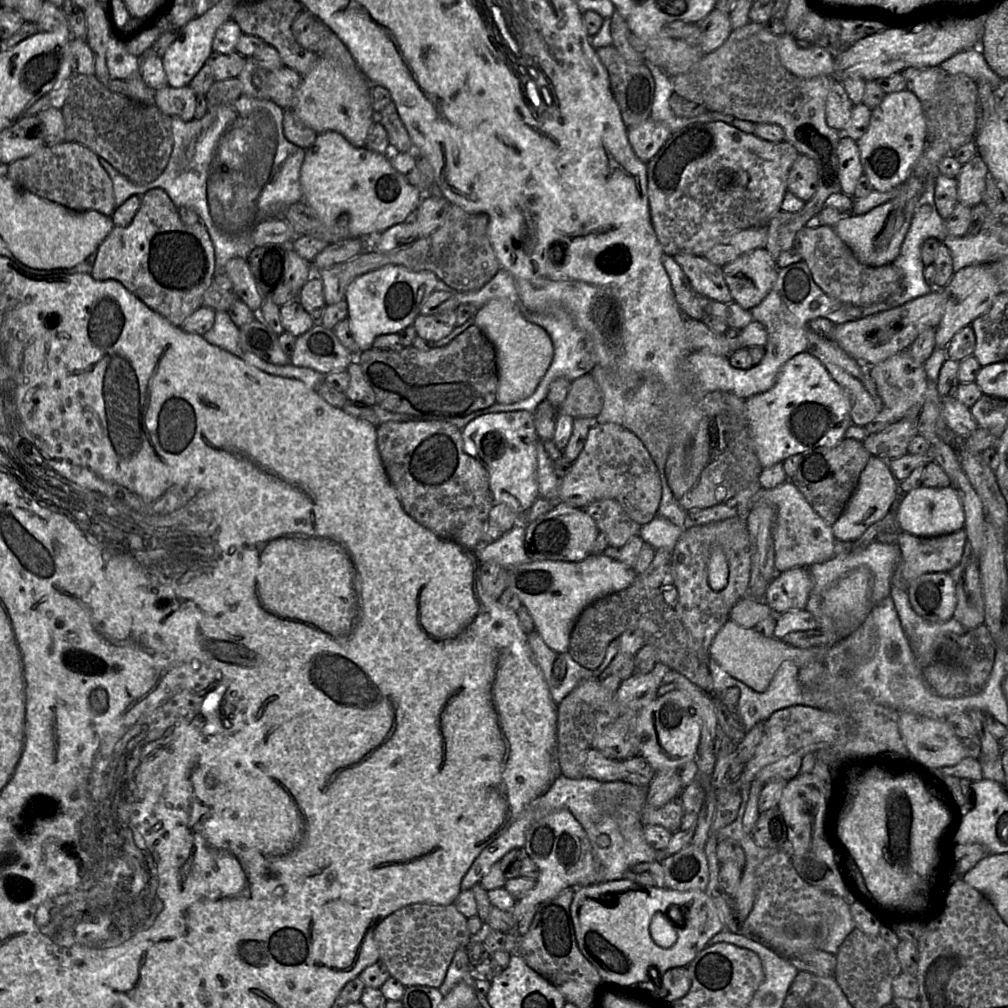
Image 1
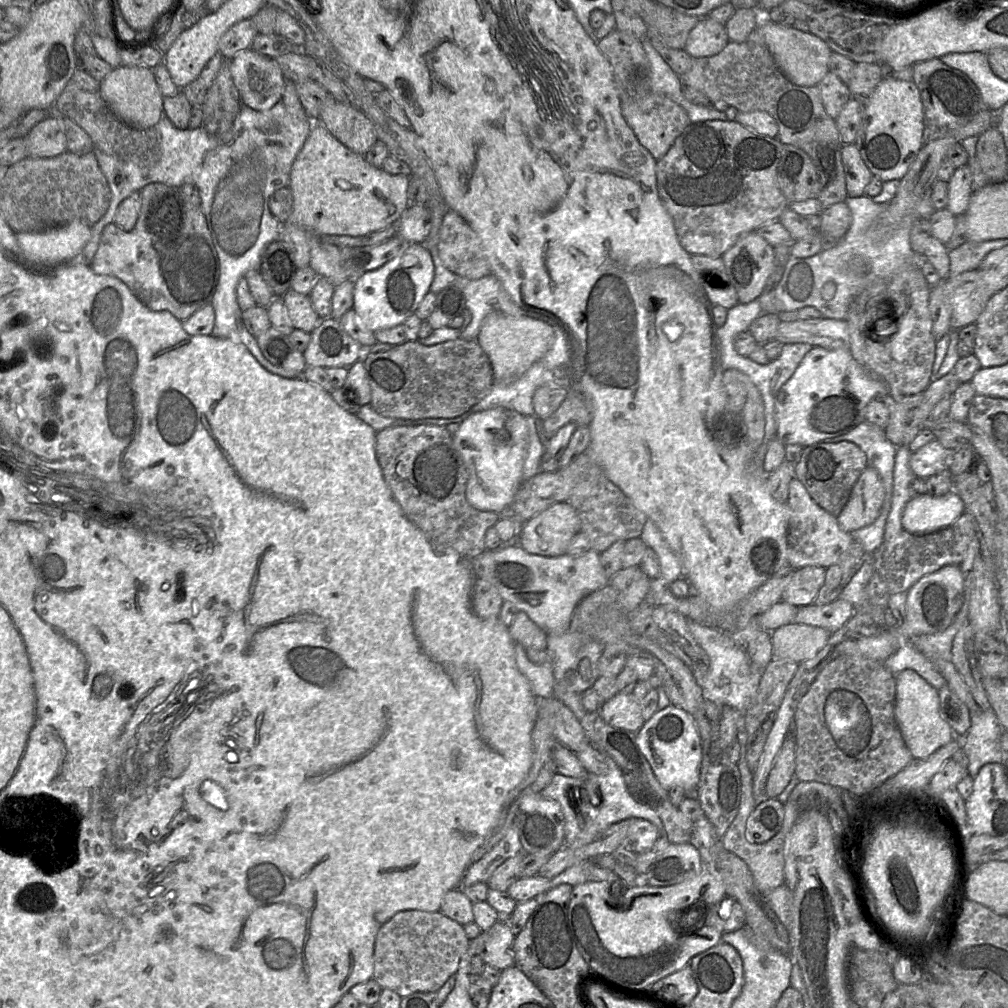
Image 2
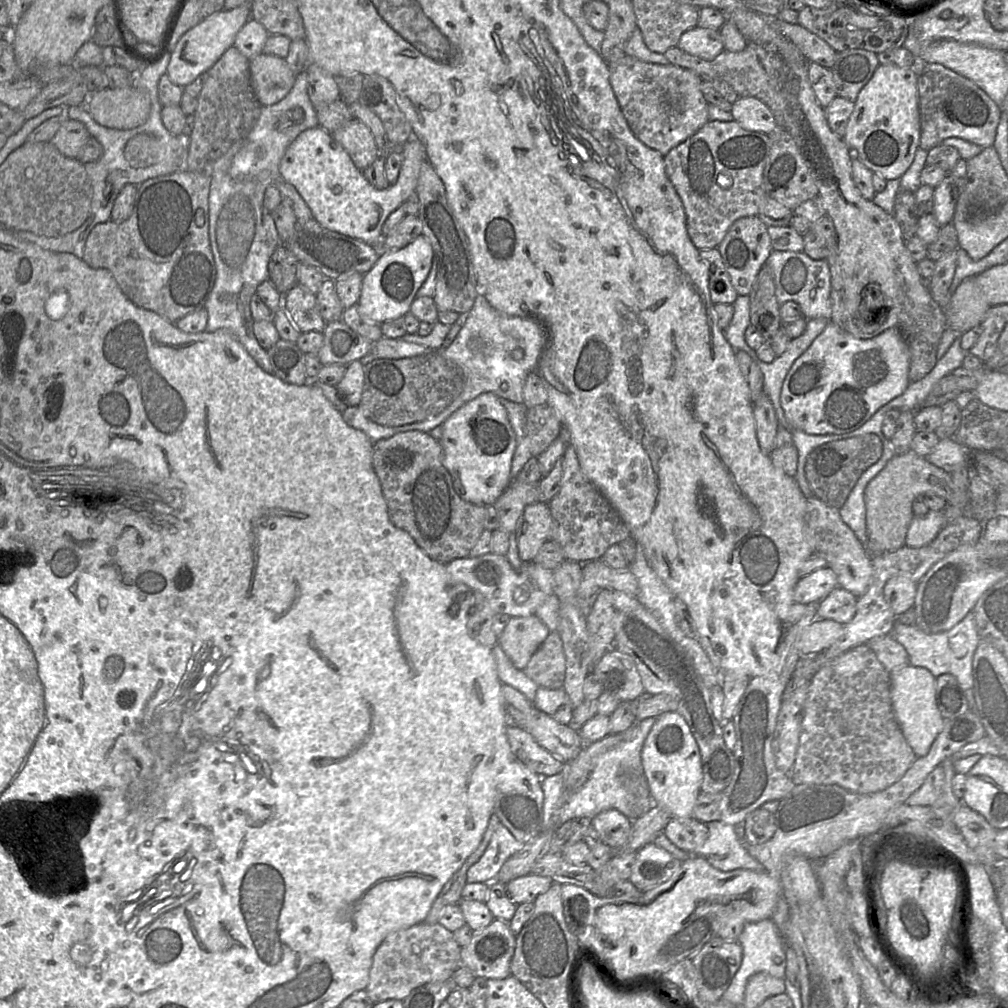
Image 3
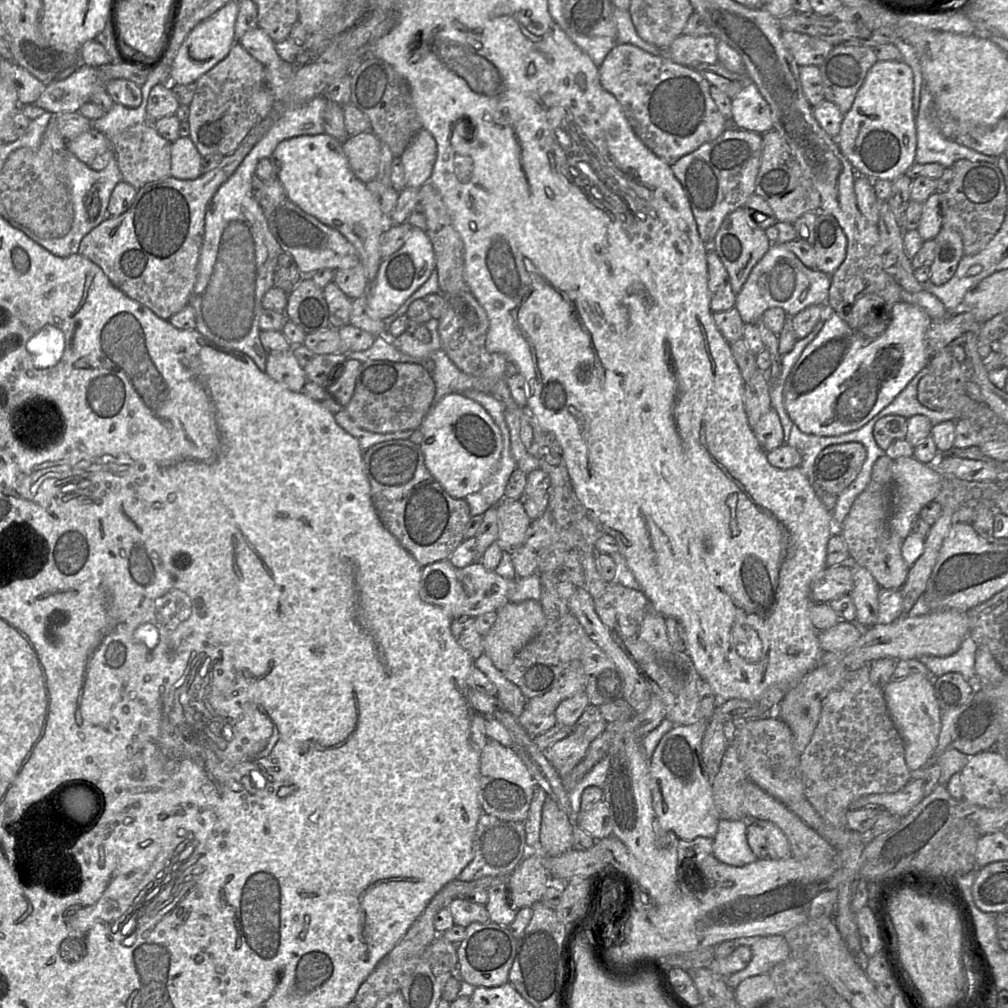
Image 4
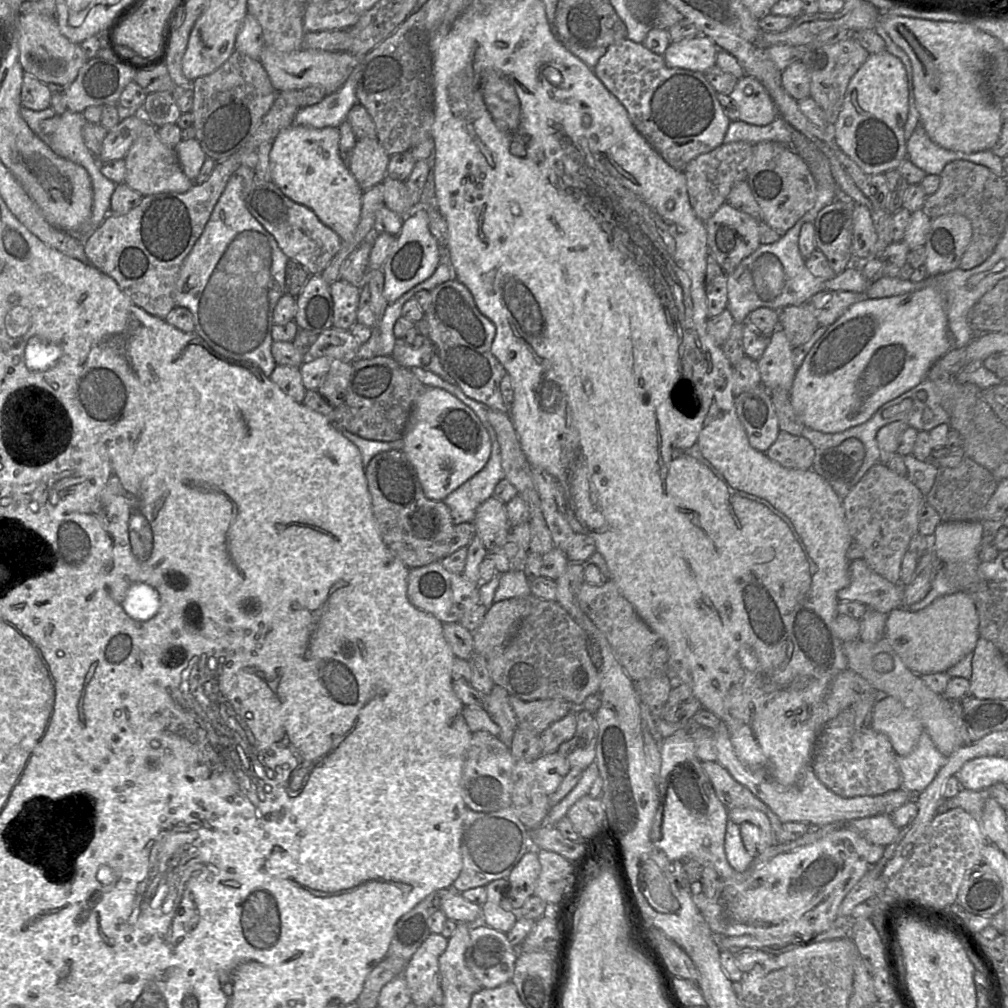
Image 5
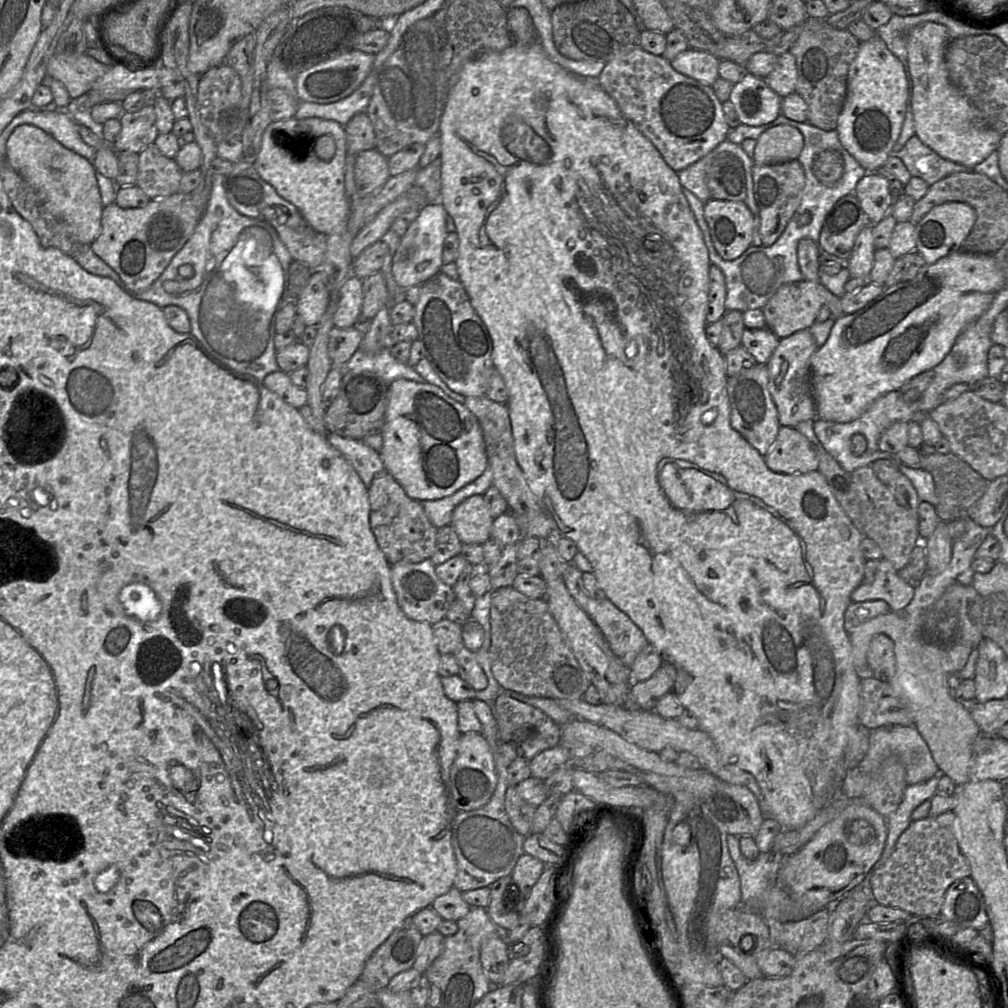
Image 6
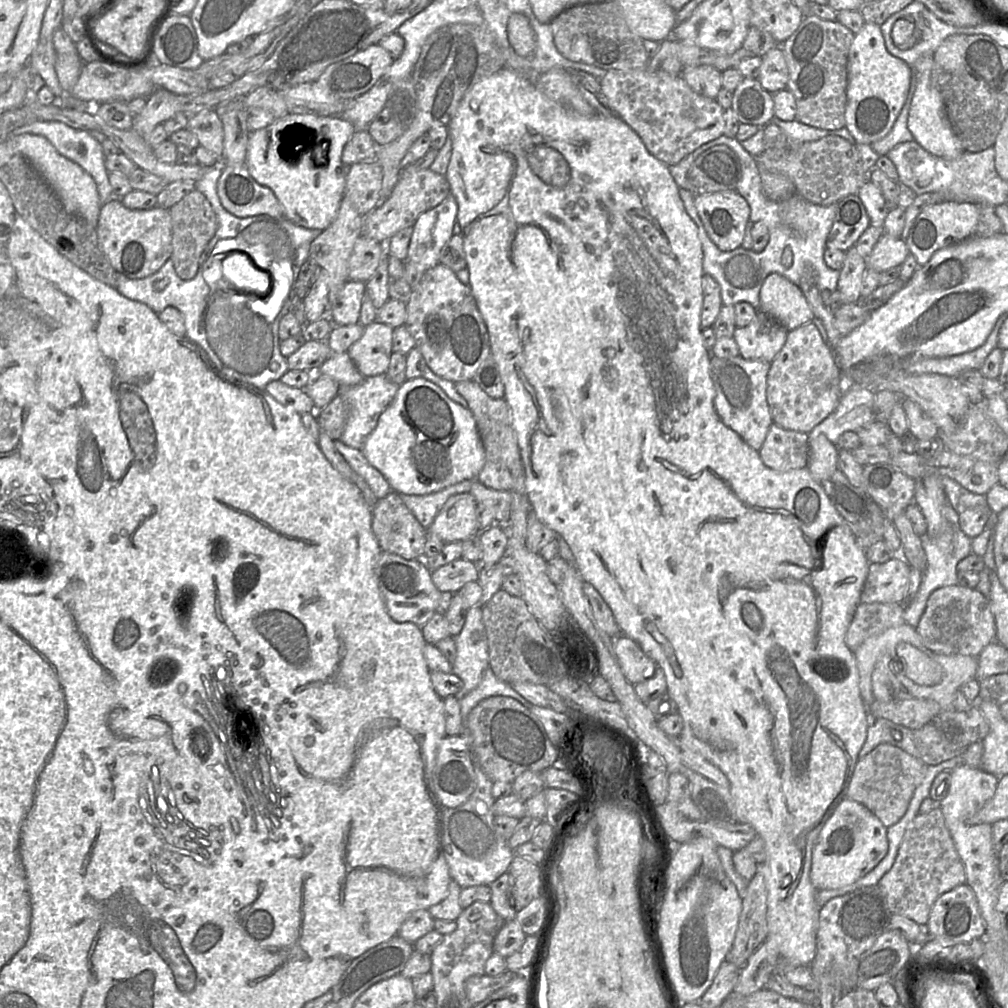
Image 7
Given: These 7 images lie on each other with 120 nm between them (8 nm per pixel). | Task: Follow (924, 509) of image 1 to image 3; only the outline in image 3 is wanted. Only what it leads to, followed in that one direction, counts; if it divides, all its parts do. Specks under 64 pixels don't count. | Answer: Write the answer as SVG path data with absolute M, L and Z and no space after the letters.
M929 510L923 516L914 516L909 524L905 545L911 548L921 548L929 544L946 525L943 510Z

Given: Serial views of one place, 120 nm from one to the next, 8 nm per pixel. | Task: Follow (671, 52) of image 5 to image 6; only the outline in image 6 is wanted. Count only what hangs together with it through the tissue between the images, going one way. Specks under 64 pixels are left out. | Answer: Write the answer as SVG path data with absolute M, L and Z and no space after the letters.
M688 48L670 64L677 72L711 87L719 77L719 62L718 58L706 51Z

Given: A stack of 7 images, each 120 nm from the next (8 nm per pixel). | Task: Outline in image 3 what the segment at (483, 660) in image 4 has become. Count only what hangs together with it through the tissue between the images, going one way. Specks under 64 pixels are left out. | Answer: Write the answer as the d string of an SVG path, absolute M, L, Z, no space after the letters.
M496 644L492 648L492 653L496 661L500 681L520 691L532 701L539 686L523 670L514 667L499 645Z

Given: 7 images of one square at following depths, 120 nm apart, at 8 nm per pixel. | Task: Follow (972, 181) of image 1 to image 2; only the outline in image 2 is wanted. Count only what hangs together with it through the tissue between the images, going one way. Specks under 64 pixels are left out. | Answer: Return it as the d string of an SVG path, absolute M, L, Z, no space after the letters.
M967 164L955 169L948 181L948 200L946 209L955 217L965 213L973 193L971 171Z

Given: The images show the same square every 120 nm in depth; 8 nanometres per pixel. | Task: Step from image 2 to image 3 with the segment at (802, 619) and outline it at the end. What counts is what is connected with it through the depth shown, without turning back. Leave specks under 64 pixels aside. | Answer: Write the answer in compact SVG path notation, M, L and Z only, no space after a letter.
M837 586L818 603L816 619L833 620L841 624L850 622L856 612L857 598L848 590Z

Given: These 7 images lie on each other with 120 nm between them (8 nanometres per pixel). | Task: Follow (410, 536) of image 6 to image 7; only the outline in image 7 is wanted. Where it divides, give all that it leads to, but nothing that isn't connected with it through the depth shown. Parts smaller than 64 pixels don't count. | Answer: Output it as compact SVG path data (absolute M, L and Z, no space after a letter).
M391 491L378 499L372 516L372 530L382 551L407 560L423 559L427 529L406 507L399 493Z

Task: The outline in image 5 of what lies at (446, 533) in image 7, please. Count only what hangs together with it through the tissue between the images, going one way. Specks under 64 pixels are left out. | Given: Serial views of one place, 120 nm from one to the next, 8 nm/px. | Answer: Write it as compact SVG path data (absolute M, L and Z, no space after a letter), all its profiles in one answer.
M490 497L479 505L472 521L487 551L501 551L511 531L505 504Z

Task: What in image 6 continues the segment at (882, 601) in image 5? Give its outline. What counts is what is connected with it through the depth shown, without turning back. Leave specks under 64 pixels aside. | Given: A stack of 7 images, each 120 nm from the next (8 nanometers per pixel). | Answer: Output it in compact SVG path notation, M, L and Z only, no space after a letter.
M885 559L866 560L863 580L852 592L851 600L853 602L882 600L889 605L891 612L903 612L912 600L913 594L914 585L905 581L889 561Z

